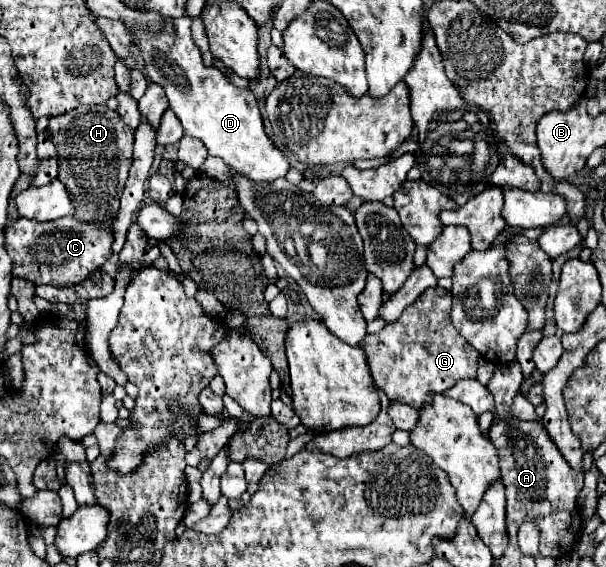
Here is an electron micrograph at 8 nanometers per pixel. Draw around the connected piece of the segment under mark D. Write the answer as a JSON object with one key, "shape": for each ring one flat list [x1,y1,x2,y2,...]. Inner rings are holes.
{"shape":[[190,17,174,19,176,35,146,35,136,27,128,27,140,45,150,81,164,87,170,109,180,119,184,133,200,139,206,145,208,155,220,157,230,169,254,183,272,183,274,179,284,177,290,169,288,157,268,139,254,93,228,83,218,67,204,65,200,49,190,35,190,23]]}

